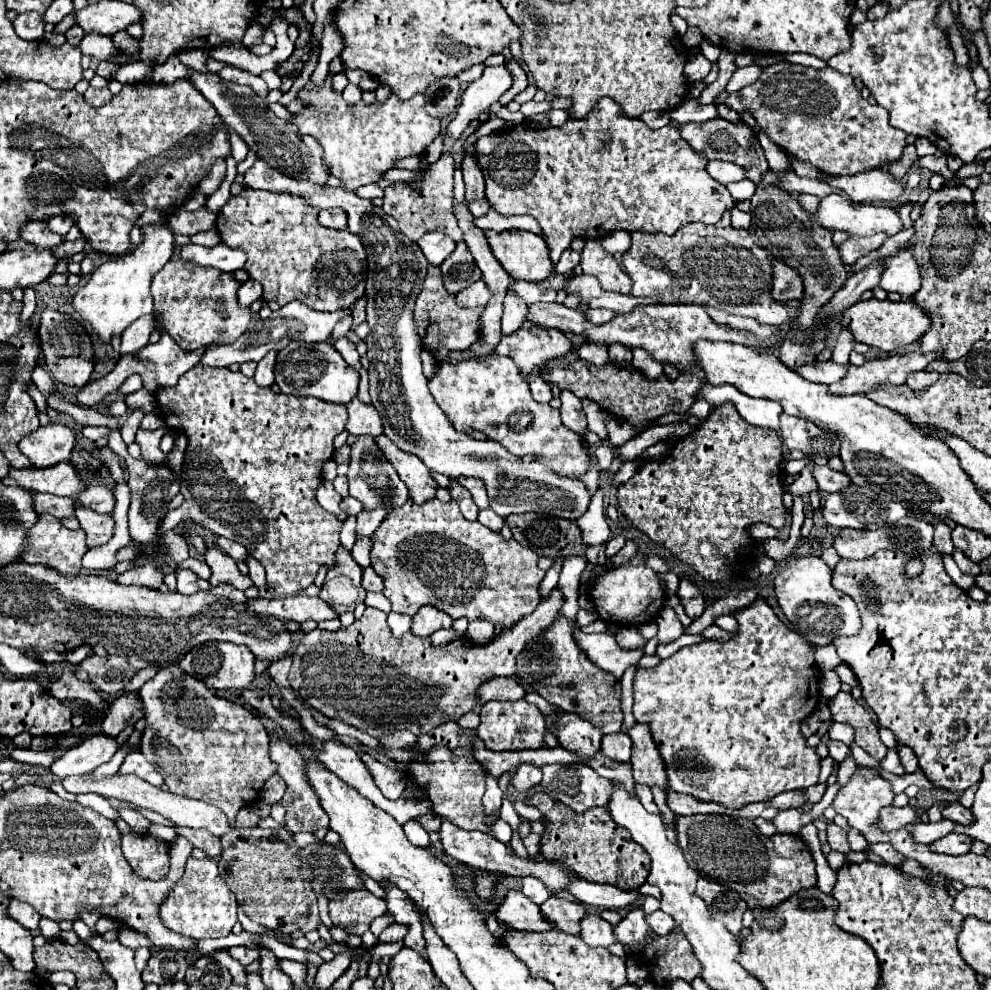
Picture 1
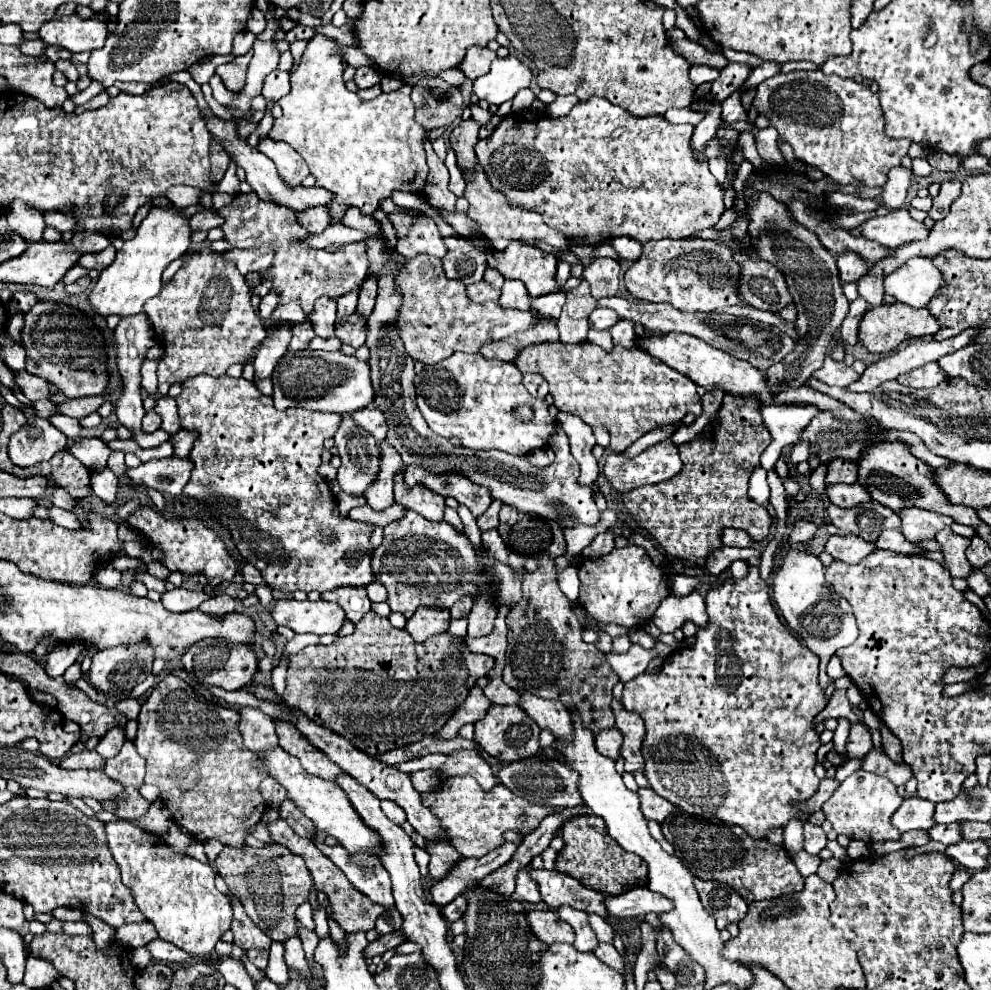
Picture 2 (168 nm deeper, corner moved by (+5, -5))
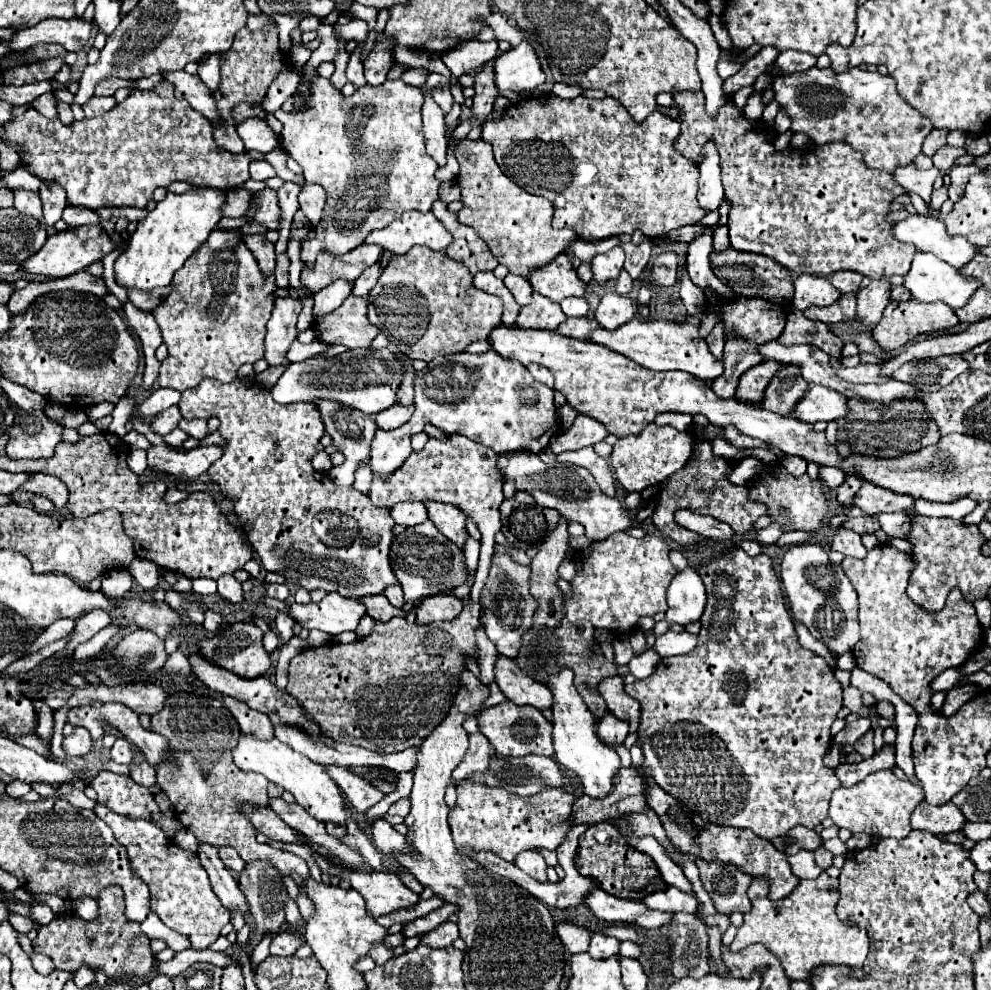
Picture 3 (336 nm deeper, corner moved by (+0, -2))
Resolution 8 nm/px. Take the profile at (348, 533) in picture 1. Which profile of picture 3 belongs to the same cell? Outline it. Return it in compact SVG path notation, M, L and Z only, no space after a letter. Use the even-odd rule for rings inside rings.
M361 464L356 471L353 487L359 492L368 495L369 487L372 483L372 478L373 474L370 468L370 464Z

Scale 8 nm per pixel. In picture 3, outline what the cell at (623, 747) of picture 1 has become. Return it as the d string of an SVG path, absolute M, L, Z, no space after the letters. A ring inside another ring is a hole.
M608 714L606 718L600 720L600 724L598 724L598 738L604 744L608 744L608 746L622 744L626 736L628 736L628 724L622 722L620 718L614 718L612 714Z

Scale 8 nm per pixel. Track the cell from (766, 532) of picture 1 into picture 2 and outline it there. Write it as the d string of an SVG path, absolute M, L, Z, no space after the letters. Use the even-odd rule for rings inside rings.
M725 529L725 533L721 533L721 543L729 547L749 547L751 539L739 529Z

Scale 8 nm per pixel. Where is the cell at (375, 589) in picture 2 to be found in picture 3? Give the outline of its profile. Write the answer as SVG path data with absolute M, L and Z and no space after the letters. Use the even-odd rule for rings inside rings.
M394 584L394 586L390 586L390 588L386 588L384 590L384 596L390 600L390 604L392 606L396 606L396 608L402 608L404 606L404 598L402 598L402 588L398 586L398 584Z

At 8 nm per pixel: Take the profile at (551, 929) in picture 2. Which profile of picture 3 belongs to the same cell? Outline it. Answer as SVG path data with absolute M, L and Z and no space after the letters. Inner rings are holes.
M558 922L556 932L568 952L586 952L588 950L590 932L584 926L578 926L574 922Z

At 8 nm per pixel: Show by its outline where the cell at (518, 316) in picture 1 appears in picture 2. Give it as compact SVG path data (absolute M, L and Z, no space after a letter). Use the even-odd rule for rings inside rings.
M505 281L503 289L501 289L501 297L499 297L499 305L501 307L513 307L513 309L521 309L527 311L529 309L529 293L525 289L525 285L521 281Z

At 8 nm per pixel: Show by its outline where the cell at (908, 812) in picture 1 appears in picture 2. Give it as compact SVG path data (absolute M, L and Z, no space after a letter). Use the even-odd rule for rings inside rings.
M909 797L895 811L895 815L891 817L891 823L901 833L911 831L911 829L929 831L935 825L933 813L935 813L935 805L931 801L925 801L925 799L919 799L919 797Z

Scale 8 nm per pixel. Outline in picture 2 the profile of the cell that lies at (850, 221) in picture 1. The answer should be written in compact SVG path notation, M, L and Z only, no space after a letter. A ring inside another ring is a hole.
M897 209L887 213L885 217L875 217L865 221L863 237L871 241L879 241L881 245L895 249L911 241L921 241L929 235L929 229L923 221L915 221L907 209Z

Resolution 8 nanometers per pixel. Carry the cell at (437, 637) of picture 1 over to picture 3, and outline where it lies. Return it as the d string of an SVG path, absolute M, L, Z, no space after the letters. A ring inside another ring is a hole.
M452 434L448 436L446 442L430 438L426 446L420 452L412 452L408 460L390 478L382 480L374 476L368 496L374 506L384 506L384 508L394 506L396 502L422 502L422 500L438 500L462 508L464 514L468 514L482 532L482 548L480 548L476 580L470 590L470 600L478 602L492 566L494 536L502 528L500 510L498 510L504 500L502 484L504 478L498 474L496 468L496 452L482 444L470 442L460 434Z

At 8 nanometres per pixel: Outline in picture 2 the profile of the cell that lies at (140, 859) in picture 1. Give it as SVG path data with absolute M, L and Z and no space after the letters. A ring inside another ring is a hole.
M127 821L105 823L105 833L109 849L121 867L123 883L133 891L135 903L145 919L157 927L159 937L199 957L211 953L219 937L229 931L233 919L229 899L215 887L213 867L173 851L157 835L145 833Z

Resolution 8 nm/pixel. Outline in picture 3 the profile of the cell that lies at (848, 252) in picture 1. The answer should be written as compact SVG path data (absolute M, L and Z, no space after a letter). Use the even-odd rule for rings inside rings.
M838 270L832 276L832 284L842 292L842 294L850 294L856 292L860 288L862 282L862 274L854 272L854 270Z

